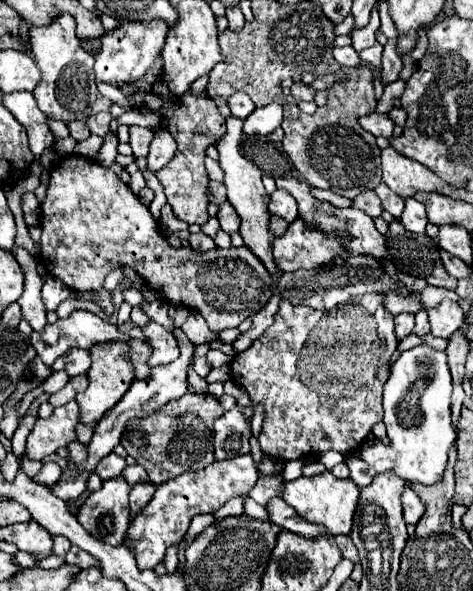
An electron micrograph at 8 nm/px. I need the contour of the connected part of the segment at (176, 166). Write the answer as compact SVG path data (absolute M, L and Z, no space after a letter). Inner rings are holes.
M162 55L156 59L156 63L152 65L152 69L148 69L148 75L140 77L138 81L132 83L124 83L122 87L118 87L130 101L122 107L118 103L110 105L110 113L114 119L118 119L122 113L132 111L132 109L148 109L152 107L152 99L158 101L156 107L152 107L152 113L156 113L162 121L166 121L166 129L172 133L172 137L178 143L178 151L174 155L174 159L162 167L158 171L158 181L164 187L164 193L168 197L168 203L174 211L174 215L180 221L186 221L188 225L204 225L208 221L208 175L204 169L204 157L206 157L206 149L210 145L216 145L216 139L220 137L220 133L226 133L226 119L220 115L216 103L208 97L192 97L188 93L176 97L164 83L164 59ZM150 73L160 73L150 81Z

